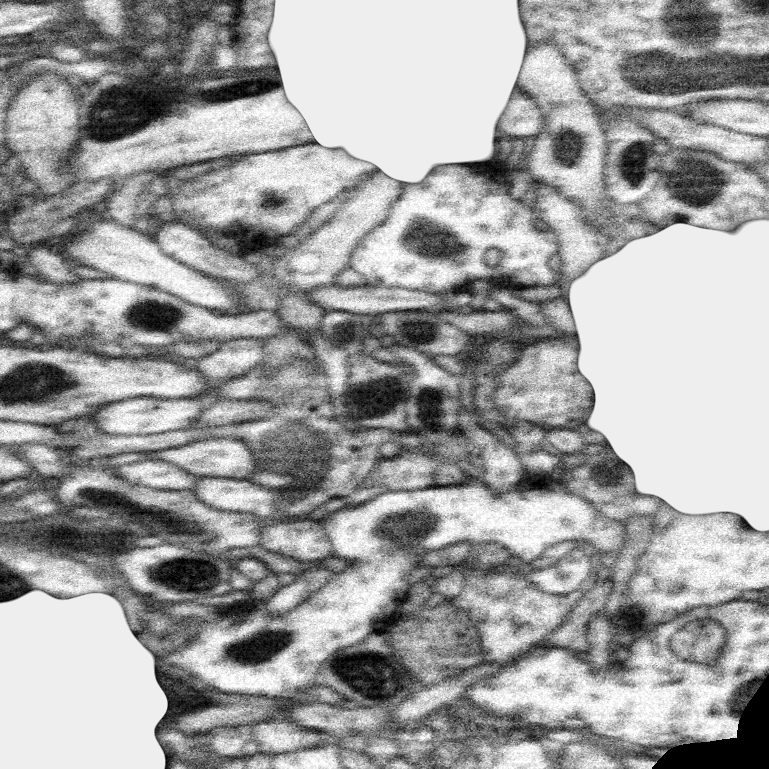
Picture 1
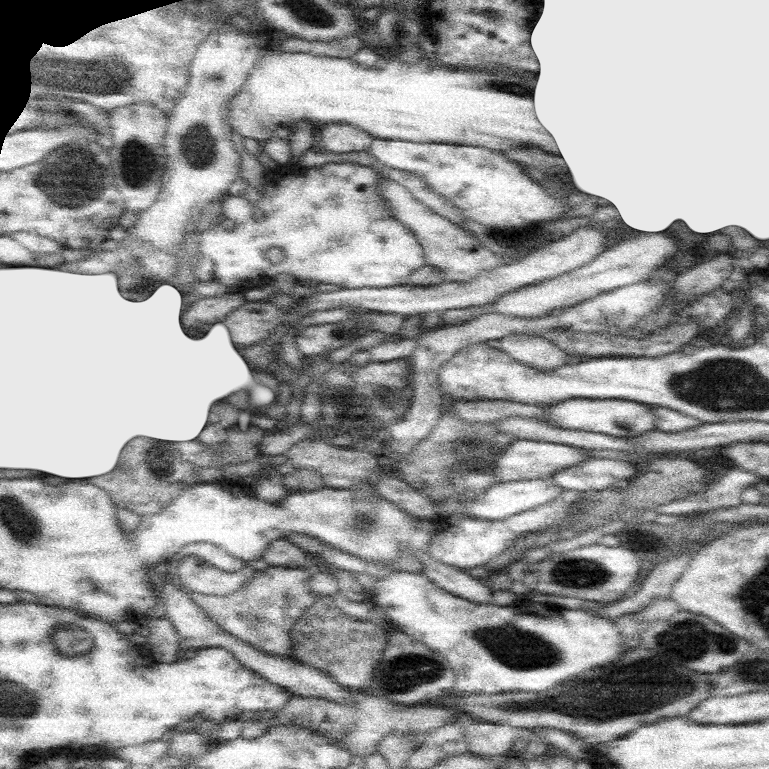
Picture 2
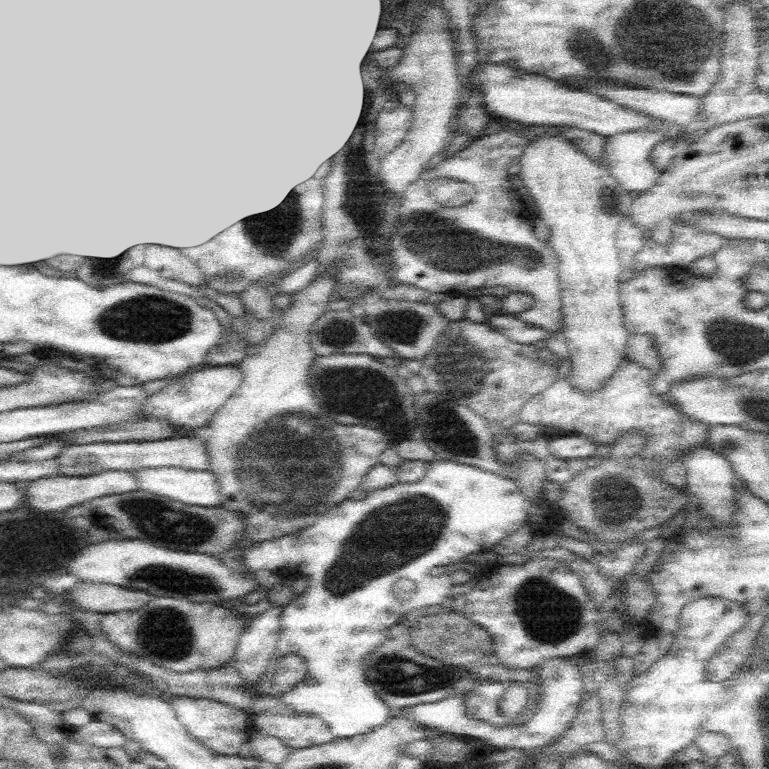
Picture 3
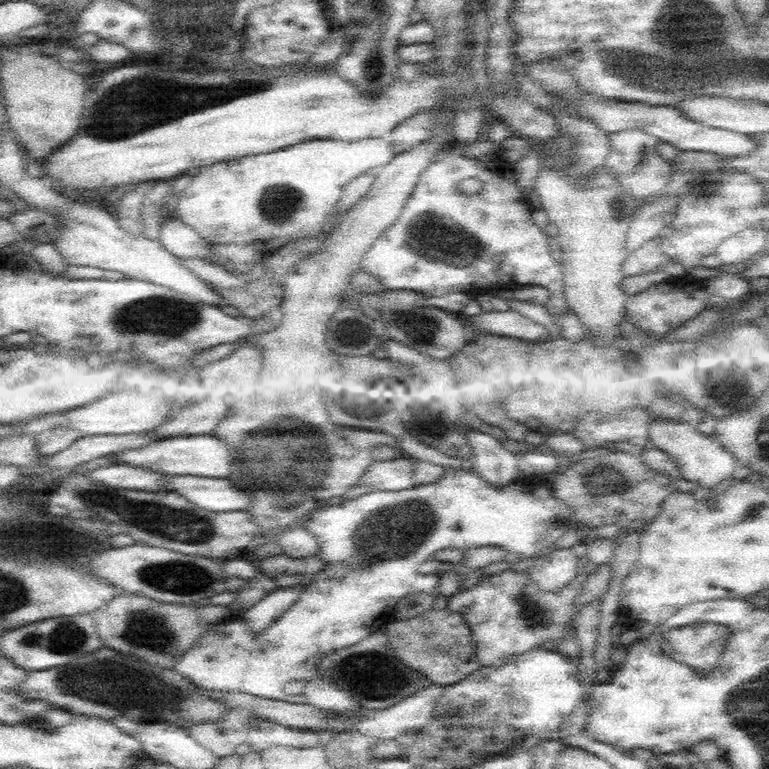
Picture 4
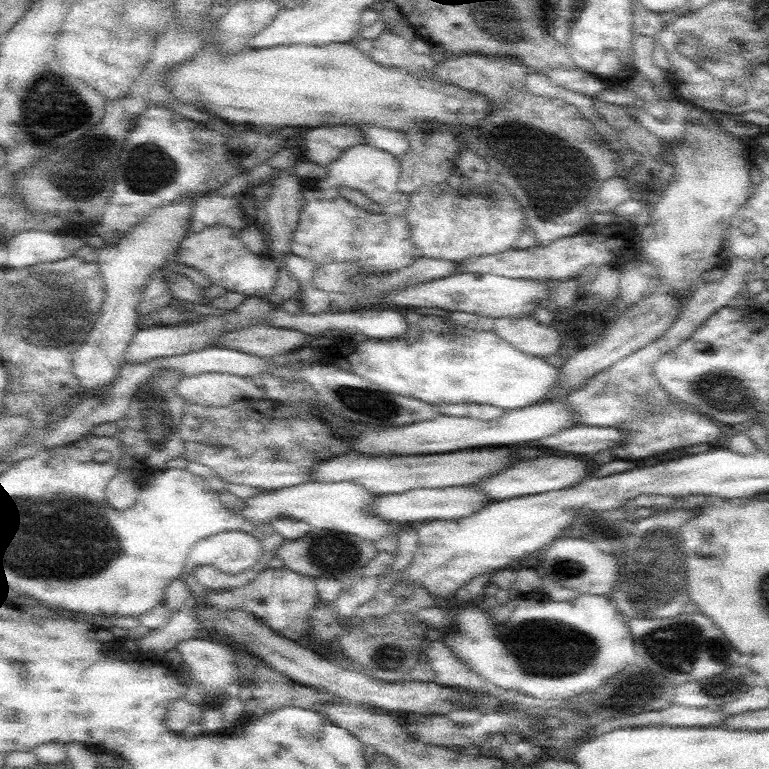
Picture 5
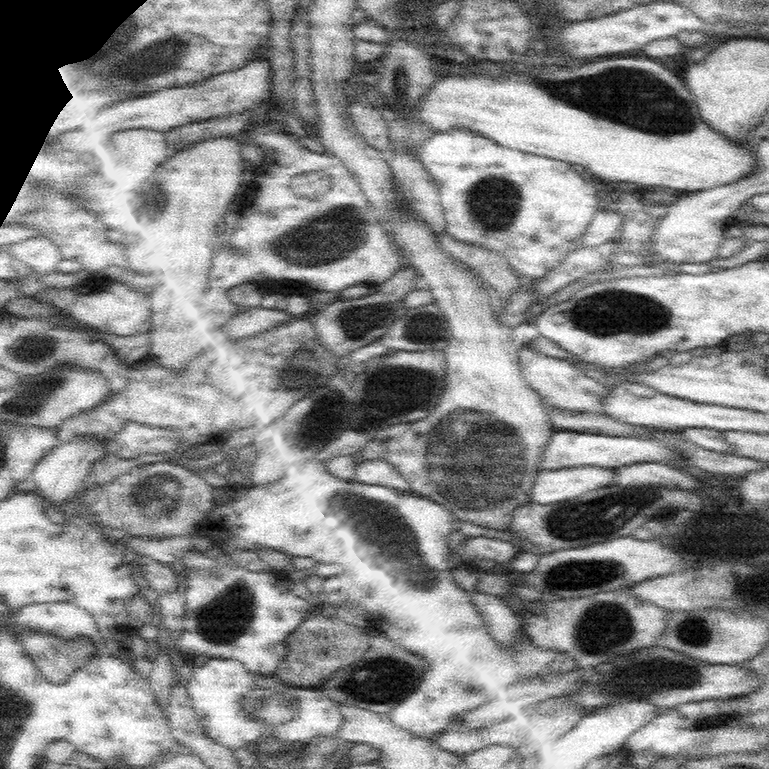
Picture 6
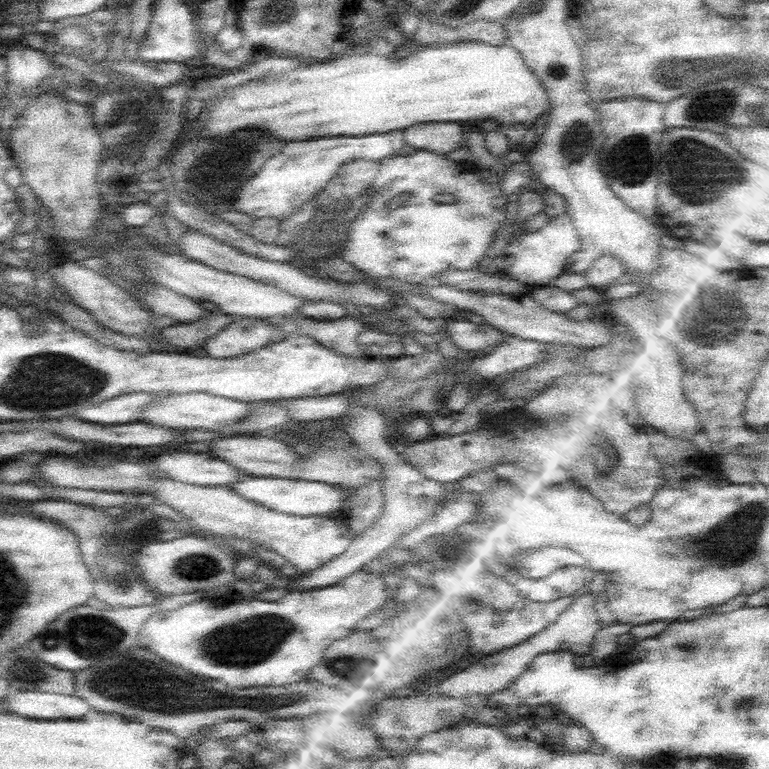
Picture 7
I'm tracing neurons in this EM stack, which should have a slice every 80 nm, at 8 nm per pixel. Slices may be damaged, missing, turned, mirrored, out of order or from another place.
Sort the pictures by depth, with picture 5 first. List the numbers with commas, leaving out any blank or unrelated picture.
5, 7, 2, 1, 4, 6, 3

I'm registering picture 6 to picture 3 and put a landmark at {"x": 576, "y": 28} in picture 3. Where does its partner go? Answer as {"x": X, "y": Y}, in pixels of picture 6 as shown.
{"x": 189, "y": 23}

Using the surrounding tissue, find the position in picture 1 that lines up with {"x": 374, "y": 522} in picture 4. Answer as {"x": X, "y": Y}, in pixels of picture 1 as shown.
{"x": 382, "y": 522}

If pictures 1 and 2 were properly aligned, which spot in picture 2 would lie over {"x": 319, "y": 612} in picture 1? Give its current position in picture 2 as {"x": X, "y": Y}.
{"x": 449, "y": 612}

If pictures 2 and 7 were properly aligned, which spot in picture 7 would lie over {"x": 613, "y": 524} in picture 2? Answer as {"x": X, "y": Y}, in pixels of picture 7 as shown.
{"x": 159, "y": 519}

